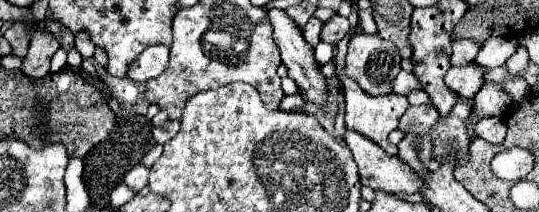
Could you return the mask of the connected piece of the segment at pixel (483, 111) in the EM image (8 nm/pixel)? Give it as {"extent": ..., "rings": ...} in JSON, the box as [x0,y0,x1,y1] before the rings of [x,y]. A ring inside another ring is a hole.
{"extent":[467,83,509,139],"rings":[[[487,83],[481,87],[481,91],[475,95],[475,115],[471,113],[469,123],[467,123],[467,133],[471,139],[475,139],[473,135],[473,127],[479,119],[483,117],[491,117],[491,115],[505,115],[507,107],[509,107],[509,95],[503,91],[501,85],[497,83]]]}

